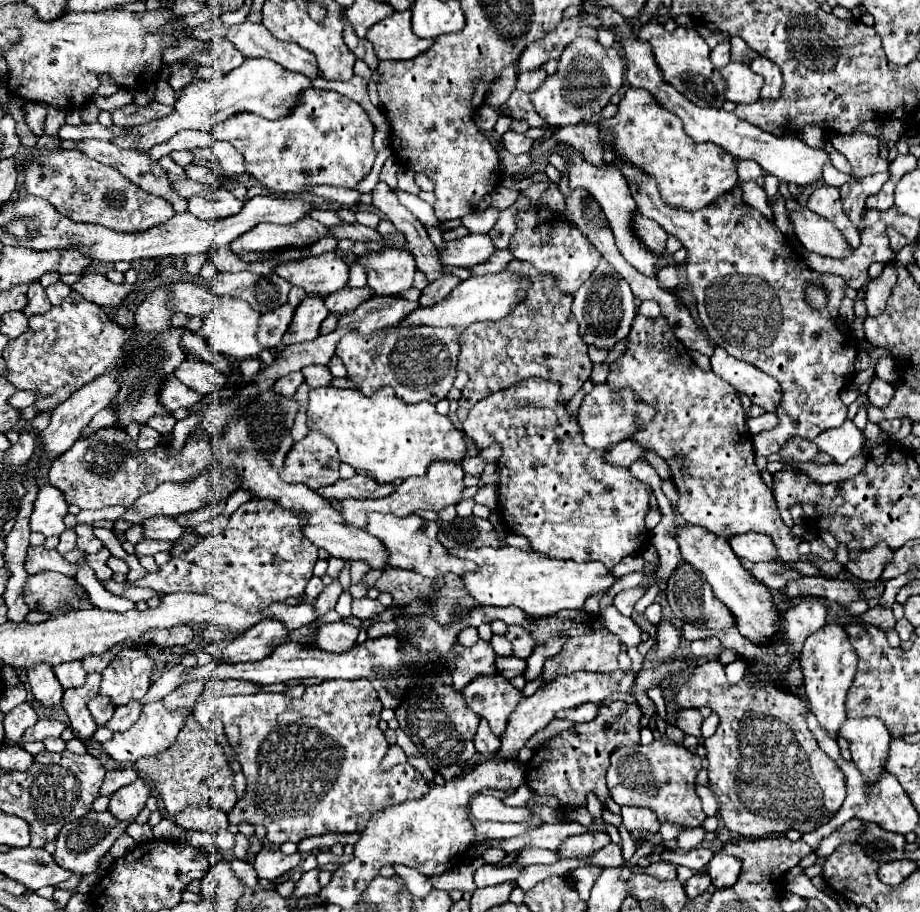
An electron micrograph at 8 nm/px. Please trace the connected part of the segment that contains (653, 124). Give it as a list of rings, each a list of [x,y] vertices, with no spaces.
[[[628,89],[618,103],[616,117],[602,119],[600,129],[614,133],[616,155],[632,161],[656,179],[660,195],[668,207],[698,211],[716,201],[722,193],[734,189],[738,181],[732,155],[720,151],[714,143],[692,143],[692,139],[684,135],[680,119],[668,115],[668,111],[660,111],[656,101],[646,95],[646,91]]]

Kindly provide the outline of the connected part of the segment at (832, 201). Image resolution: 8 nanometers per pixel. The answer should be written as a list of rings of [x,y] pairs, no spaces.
[[[828,185],[816,187],[812,197],[808,199],[806,207],[810,211],[826,217],[828,221],[832,221],[852,249],[856,249],[860,245],[860,233],[852,227],[848,215],[844,215],[842,203],[840,203],[840,191],[836,187],[828,187]]]

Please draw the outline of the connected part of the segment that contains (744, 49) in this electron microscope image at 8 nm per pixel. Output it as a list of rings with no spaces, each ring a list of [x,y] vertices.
[[[730,37],[730,43],[732,43],[732,61],[750,65],[750,61],[758,57],[758,53],[752,51],[752,49],[744,43],[744,39],[740,39],[740,37]]]

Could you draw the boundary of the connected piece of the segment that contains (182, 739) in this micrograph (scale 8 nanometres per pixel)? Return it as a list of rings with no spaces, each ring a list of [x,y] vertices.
[[[192,714],[186,718],[176,743],[164,755],[138,759],[134,767],[138,775],[144,777],[158,791],[158,797],[162,799],[162,811],[168,817],[178,815],[190,805],[214,807],[224,813],[230,813],[238,801],[234,793],[234,773],[222,747],[204,731],[204,727]]]

